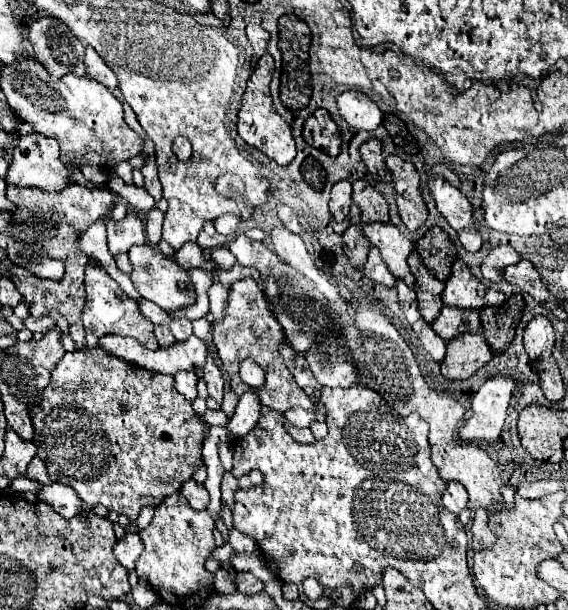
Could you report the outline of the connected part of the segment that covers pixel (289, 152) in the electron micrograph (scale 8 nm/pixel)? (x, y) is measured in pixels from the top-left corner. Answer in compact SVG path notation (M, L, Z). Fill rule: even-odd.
M265 53L247 81L247 89L245 89L241 109L239 109L239 119L237 119L237 133L241 135L245 143L257 147L259 151L263 151L267 157L271 157L279 165L287 165L295 157L295 139L293 139L291 125L273 107L273 99L269 93L271 73L273 73L273 57Z

